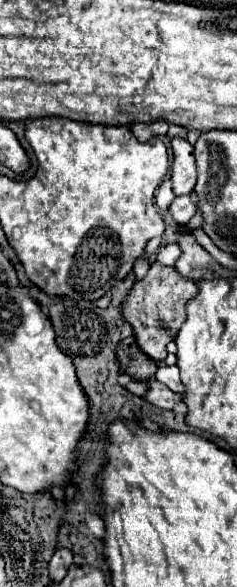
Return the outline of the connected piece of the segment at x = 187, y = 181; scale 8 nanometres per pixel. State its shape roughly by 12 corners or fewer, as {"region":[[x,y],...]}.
{"region":[[172,139],[172,191],[188,195],[196,183],[194,149]]}

